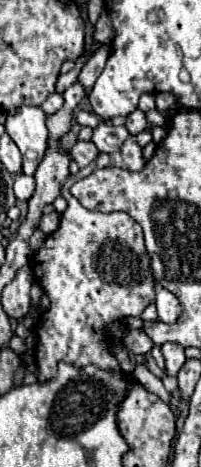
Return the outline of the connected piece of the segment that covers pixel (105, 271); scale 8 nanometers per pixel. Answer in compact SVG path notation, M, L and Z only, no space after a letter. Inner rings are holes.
M70 175L62 189L68 209L62 215L60 227L46 237L42 249L30 261L36 281L50 297L50 309L34 323L40 383L56 377L60 361L78 369L98 365L100 369L120 371L120 363L110 351L112 337L108 325L142 315L156 297L142 227L128 213L86 211L70 195L76 179L76 175Z

